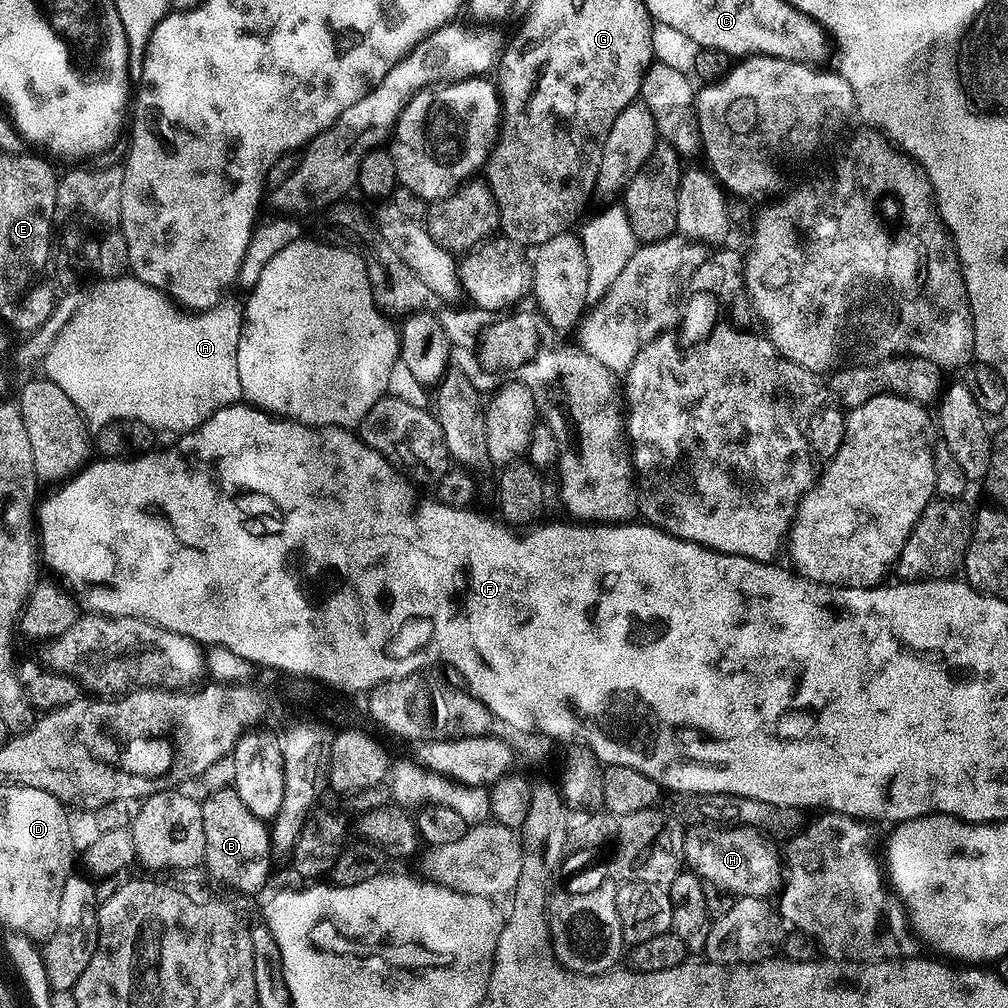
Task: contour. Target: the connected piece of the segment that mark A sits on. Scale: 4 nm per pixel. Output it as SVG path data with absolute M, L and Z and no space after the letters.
M123 274L115 278L108 278L105 284L98 285L89 294L85 304L83 301L77 307L74 318L70 318L70 322L66 322L66 326L62 326L62 334L58 334L58 342L54 342L54 346L50 346L50 354L46 354L44 359L43 375L58 386L62 386L62 394L66 394L66 398L70 398L70 402L74 404L83 417L85 425L92 427L93 424L93 429L105 428L112 420L137 420L138 422L146 422L146 426L150 426L153 430L165 428L166 431L172 432L171 434L189 432L202 426L202 422L206 422L218 410L231 404L239 404L242 400L242 382L238 378L238 358L236 355L238 354L238 338L244 325L244 318L239 303L228 303L221 302L215 308L207 309L203 314L192 314L189 315L190 318L183 319L180 316L172 316L171 310L167 308L169 305L161 293L147 287L131 275Z

